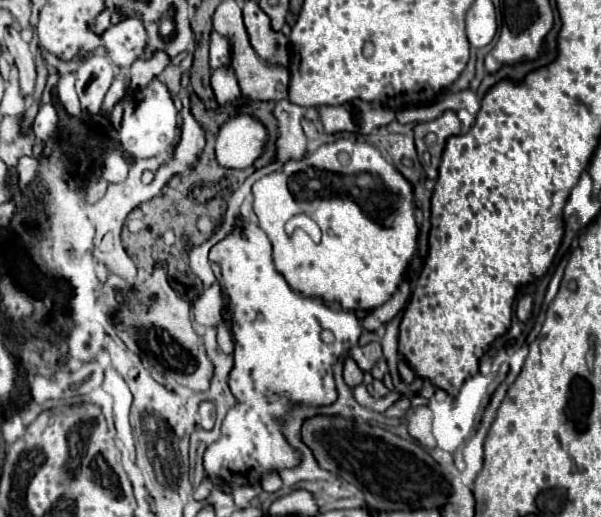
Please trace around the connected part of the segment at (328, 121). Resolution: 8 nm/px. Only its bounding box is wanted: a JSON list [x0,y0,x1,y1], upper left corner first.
[319,105,359,133]

